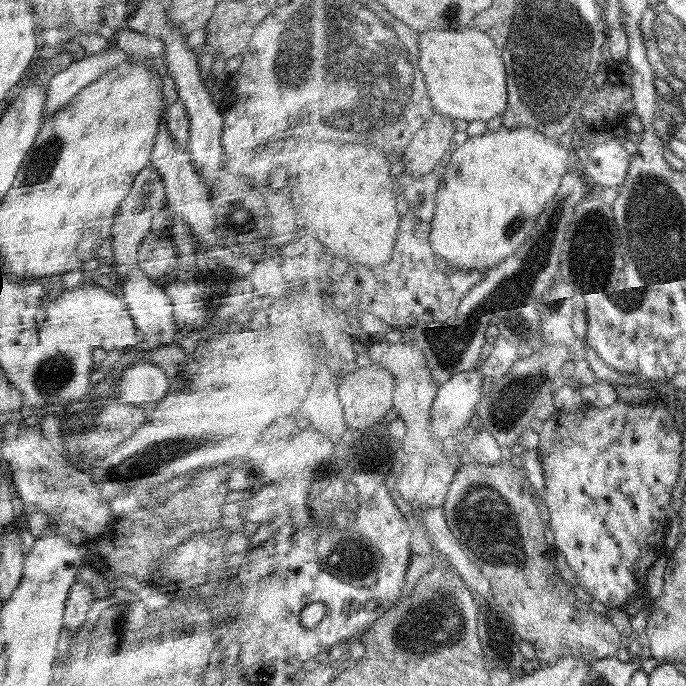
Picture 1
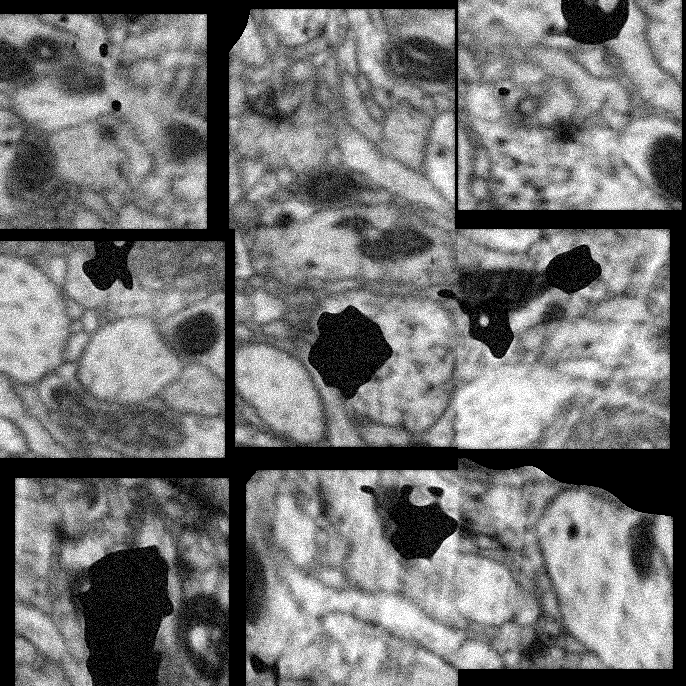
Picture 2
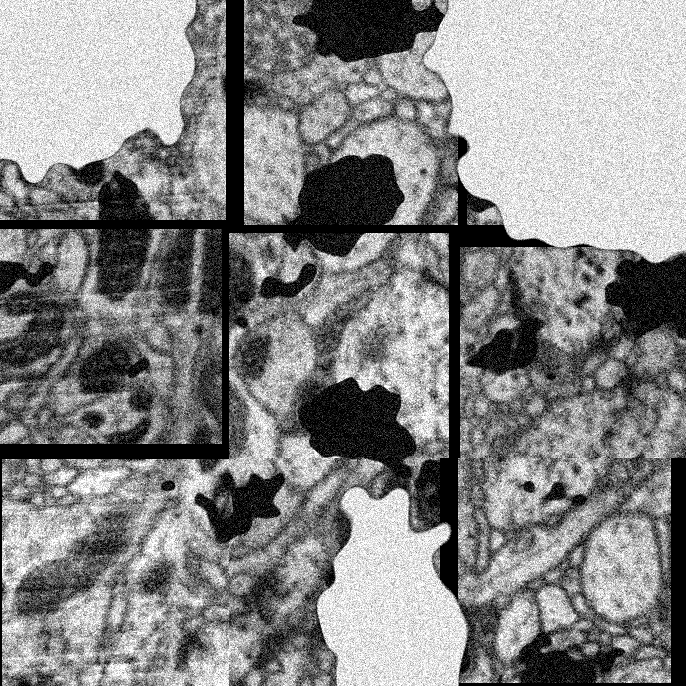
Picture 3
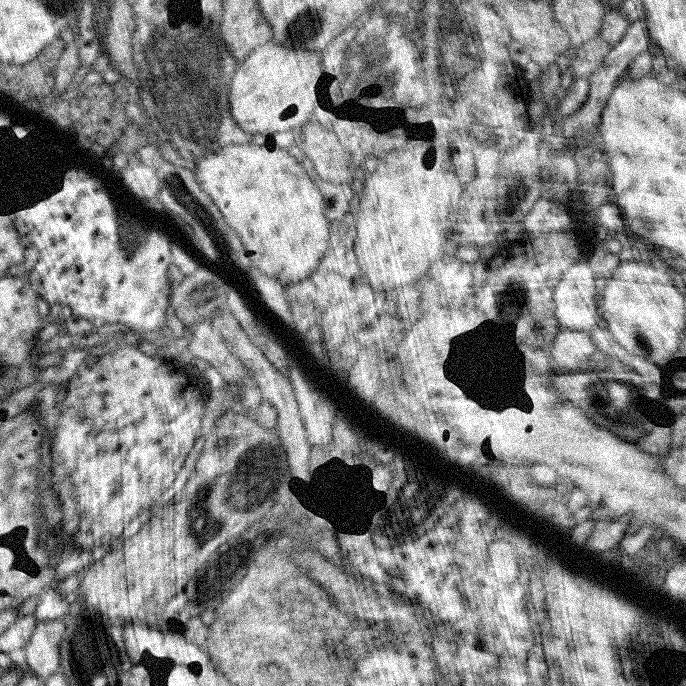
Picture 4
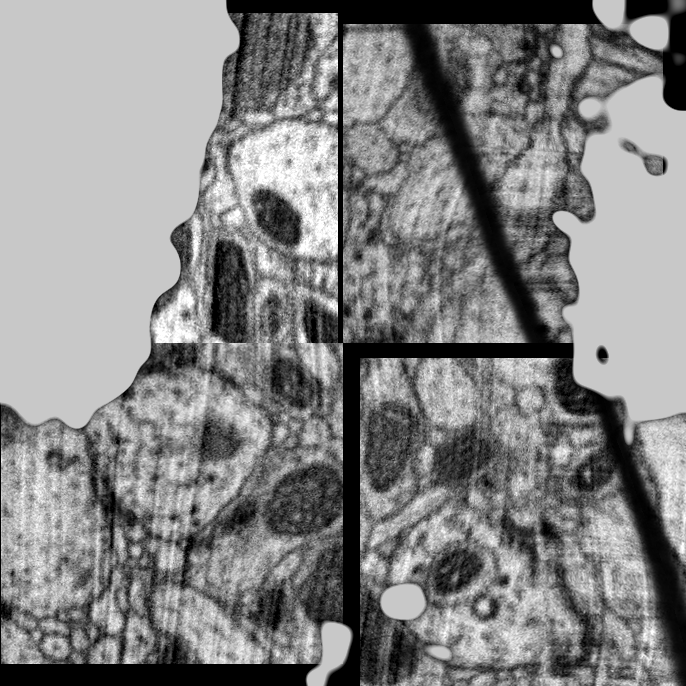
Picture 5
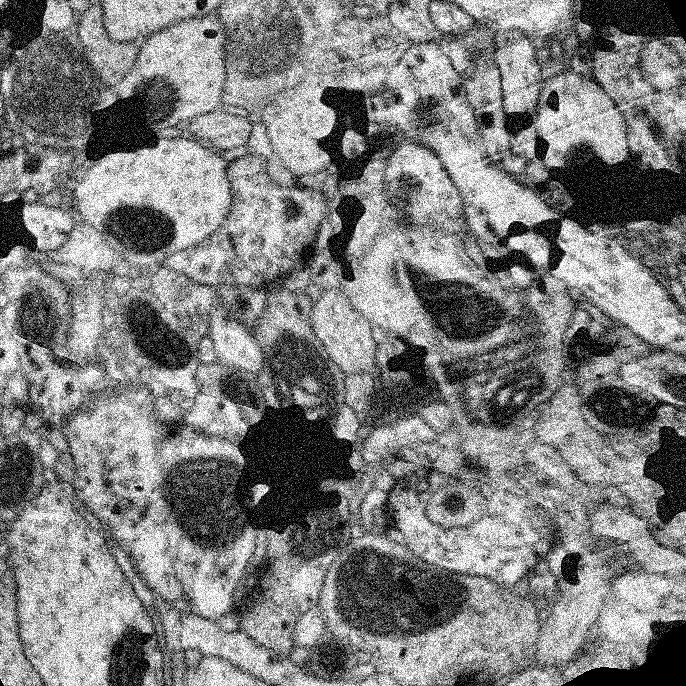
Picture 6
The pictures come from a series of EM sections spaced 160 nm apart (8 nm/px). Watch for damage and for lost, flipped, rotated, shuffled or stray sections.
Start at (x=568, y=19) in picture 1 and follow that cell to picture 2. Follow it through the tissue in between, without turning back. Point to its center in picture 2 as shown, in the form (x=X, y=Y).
(x=163, y=438)

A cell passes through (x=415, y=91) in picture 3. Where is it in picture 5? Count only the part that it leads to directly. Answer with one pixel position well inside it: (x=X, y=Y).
(x=355, y=80)

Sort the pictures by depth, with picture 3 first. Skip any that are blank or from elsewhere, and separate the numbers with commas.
3, 2, 4, 1, 5, 6

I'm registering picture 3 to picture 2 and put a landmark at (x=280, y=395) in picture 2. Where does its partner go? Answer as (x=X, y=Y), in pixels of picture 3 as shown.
(x=625, y=554)

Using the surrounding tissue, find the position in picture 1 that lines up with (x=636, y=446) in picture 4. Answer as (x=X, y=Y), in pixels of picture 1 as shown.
(x=79, y=468)

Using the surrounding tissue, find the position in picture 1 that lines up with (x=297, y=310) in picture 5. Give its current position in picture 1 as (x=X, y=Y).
(x=522, y=300)

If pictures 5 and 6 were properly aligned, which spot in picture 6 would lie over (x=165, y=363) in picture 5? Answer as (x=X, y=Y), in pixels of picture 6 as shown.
(x=139, y=449)

